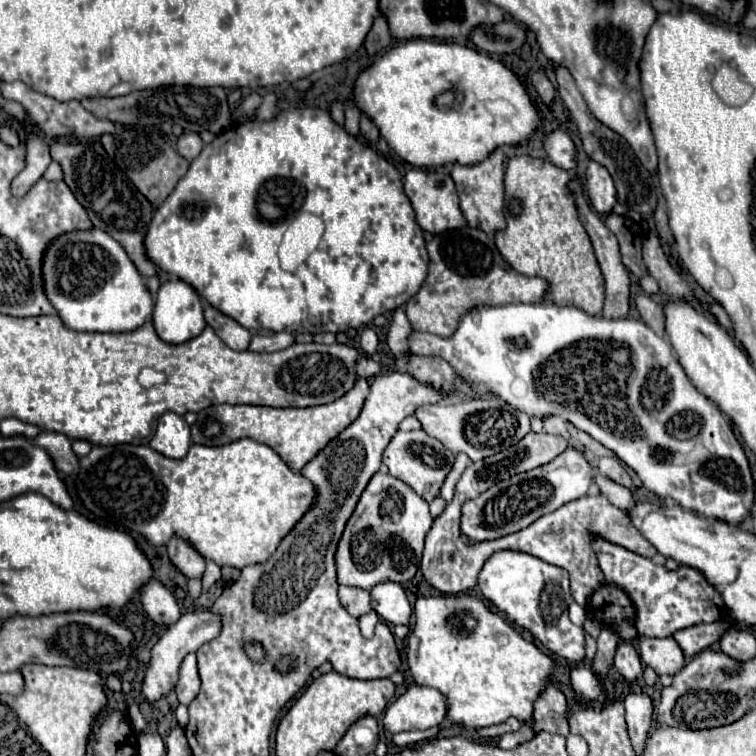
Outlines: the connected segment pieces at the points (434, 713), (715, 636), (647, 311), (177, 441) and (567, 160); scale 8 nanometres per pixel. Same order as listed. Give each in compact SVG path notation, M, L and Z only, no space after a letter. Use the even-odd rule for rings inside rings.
M409 687L385 709L383 727L389 733L425 731L445 721L445 697L431 687Z
M699 623L699 625L693 625L693 627L685 627L685 629L679 629L673 639L679 643L679 647L683 649L685 655L693 657L697 655L699 651L711 647L713 643L717 643L721 639L721 631L725 631L727 623L725 625L719 625L719 623Z
M637 295L635 297L635 307L641 315L641 321L645 325L649 325L659 337L663 337L665 331L663 331L663 319L661 319L661 305L653 297Z
M171 411L161 415L149 447L169 459L183 459L191 447L187 421Z
M559 129L545 133L543 135L543 149L553 165L557 165L565 171L577 169L577 151L575 151L575 145L567 133L563 133Z

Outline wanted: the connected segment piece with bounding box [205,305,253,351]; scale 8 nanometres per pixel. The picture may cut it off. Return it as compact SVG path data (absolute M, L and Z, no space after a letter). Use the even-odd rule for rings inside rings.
M205 307L205 321L209 327L213 327L213 331L235 351L247 351L253 333L247 331L245 327L241 327L237 321L233 321L231 317L221 315L217 309L213 307Z

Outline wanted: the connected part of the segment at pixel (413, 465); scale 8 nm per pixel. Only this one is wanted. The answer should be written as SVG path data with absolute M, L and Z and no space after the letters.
M397 431L395 437L391 439L391 443L387 445L385 453L383 453L383 463L387 465L389 473L407 483L417 495L421 495L425 501L431 501L433 497L439 495L441 483L445 479L445 475L451 471L455 455L437 439L425 435L425 431Z

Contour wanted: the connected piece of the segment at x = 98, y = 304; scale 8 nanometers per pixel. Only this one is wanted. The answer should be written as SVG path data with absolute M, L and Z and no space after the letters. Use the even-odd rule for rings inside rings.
M97 227L63 233L47 245L43 257L43 291L63 325L73 331L133 331L153 313L153 299L143 285L143 277L129 263L125 249Z

